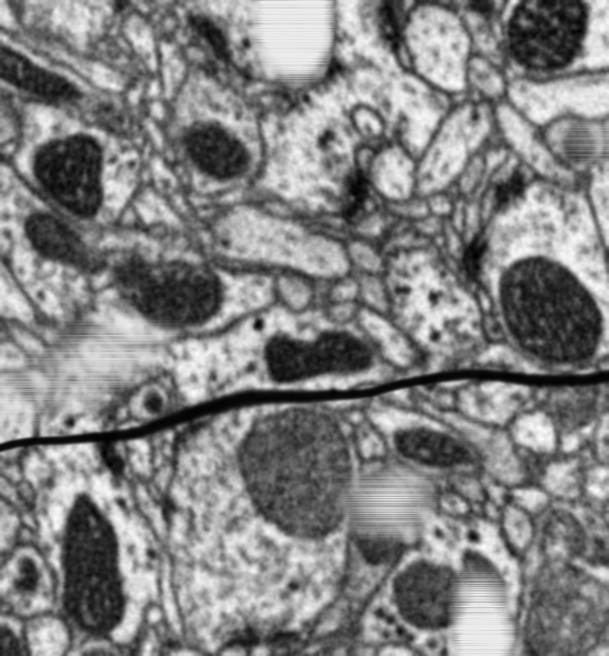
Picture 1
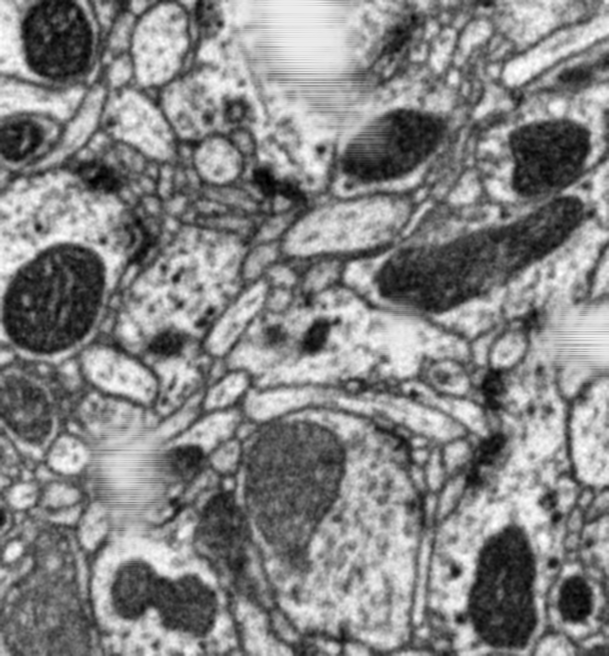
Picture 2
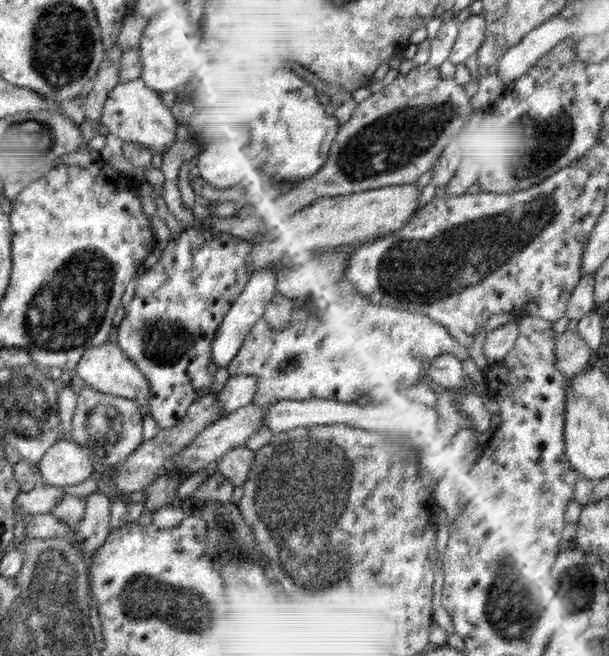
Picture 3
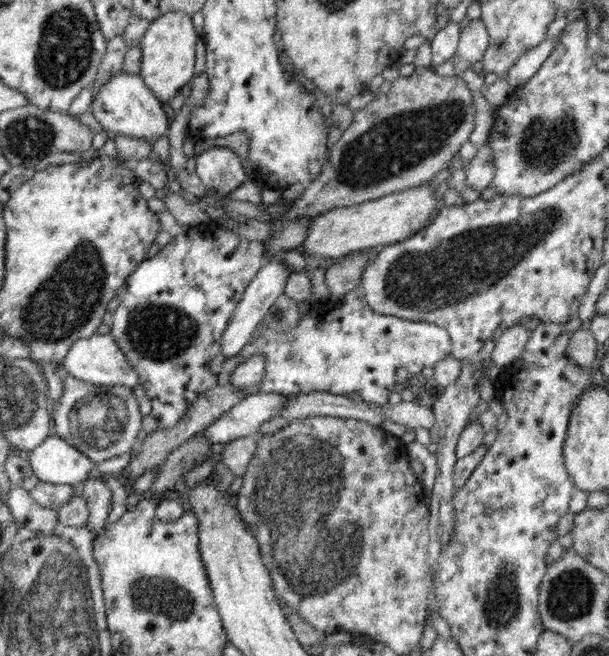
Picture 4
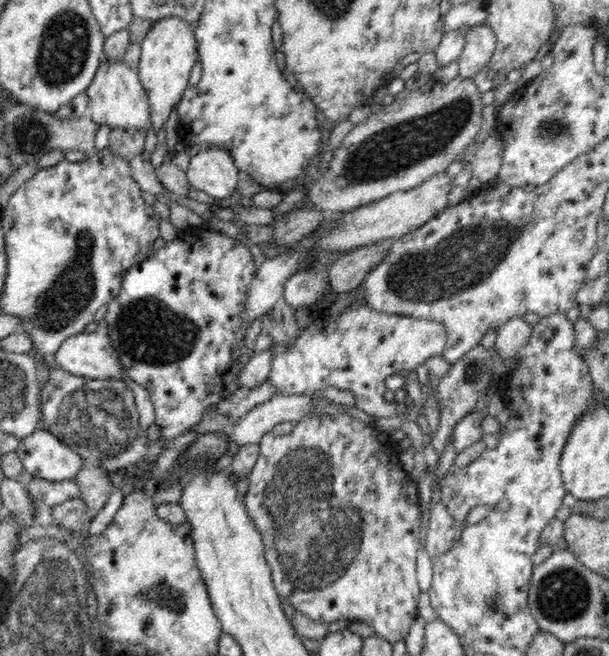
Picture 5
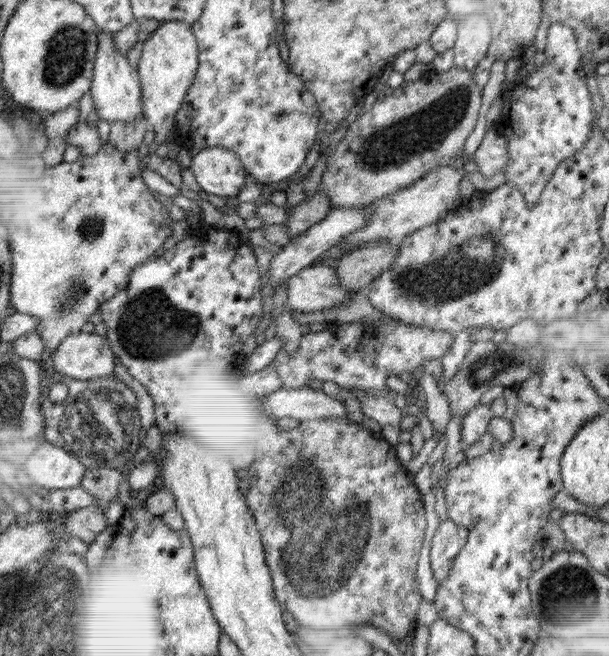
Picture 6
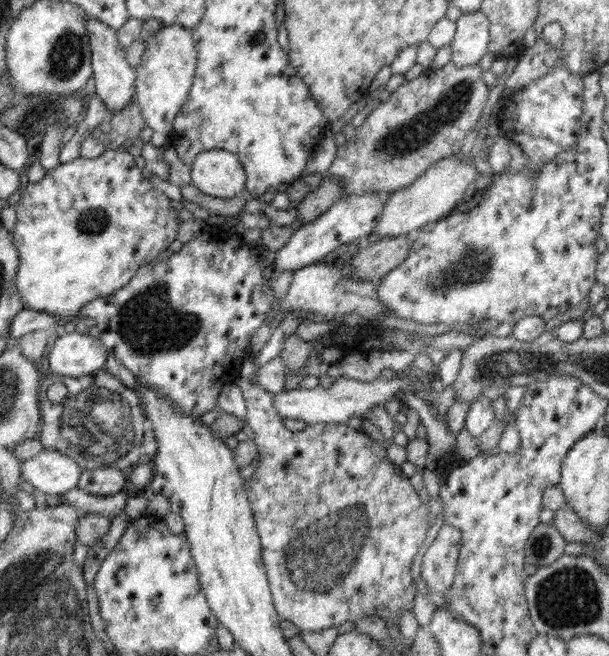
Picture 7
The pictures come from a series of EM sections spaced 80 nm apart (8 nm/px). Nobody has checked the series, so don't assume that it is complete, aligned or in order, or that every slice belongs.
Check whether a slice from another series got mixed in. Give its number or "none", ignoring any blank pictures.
none

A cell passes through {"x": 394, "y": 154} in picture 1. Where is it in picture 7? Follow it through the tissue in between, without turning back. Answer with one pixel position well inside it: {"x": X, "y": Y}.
{"x": 220, "y": 174}

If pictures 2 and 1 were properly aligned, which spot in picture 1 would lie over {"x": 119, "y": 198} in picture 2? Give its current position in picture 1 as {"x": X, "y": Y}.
{"x": 484, "y": 211}

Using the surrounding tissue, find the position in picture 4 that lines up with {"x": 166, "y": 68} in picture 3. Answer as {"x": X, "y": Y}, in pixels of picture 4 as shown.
{"x": 163, "y": 68}

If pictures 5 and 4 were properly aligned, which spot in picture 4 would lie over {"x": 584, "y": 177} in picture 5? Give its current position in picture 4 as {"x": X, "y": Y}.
{"x": 585, "y": 185}

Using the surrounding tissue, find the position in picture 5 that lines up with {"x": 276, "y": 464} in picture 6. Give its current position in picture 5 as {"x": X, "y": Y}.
{"x": 278, "y": 466}

